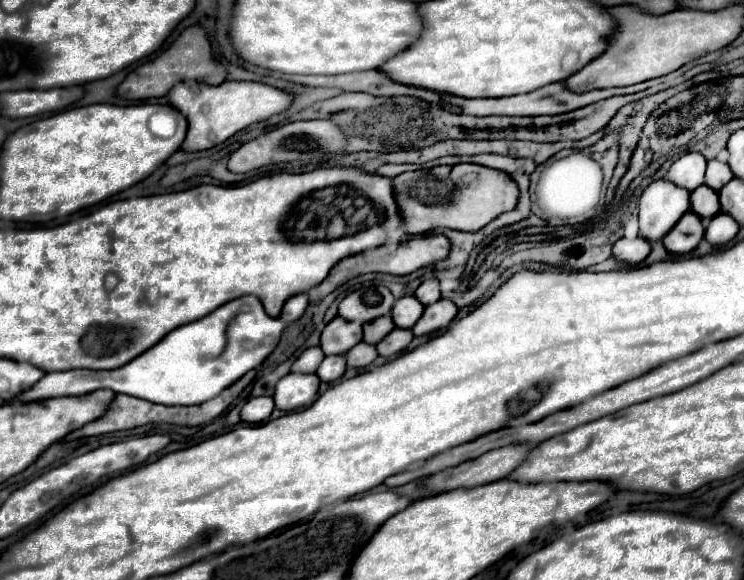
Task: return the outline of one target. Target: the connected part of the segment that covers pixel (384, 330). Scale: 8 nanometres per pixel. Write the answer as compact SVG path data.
M381 316L369 324L363 326L363 342L367 344L379 344L379 340L383 340L391 330L395 328L391 316Z

